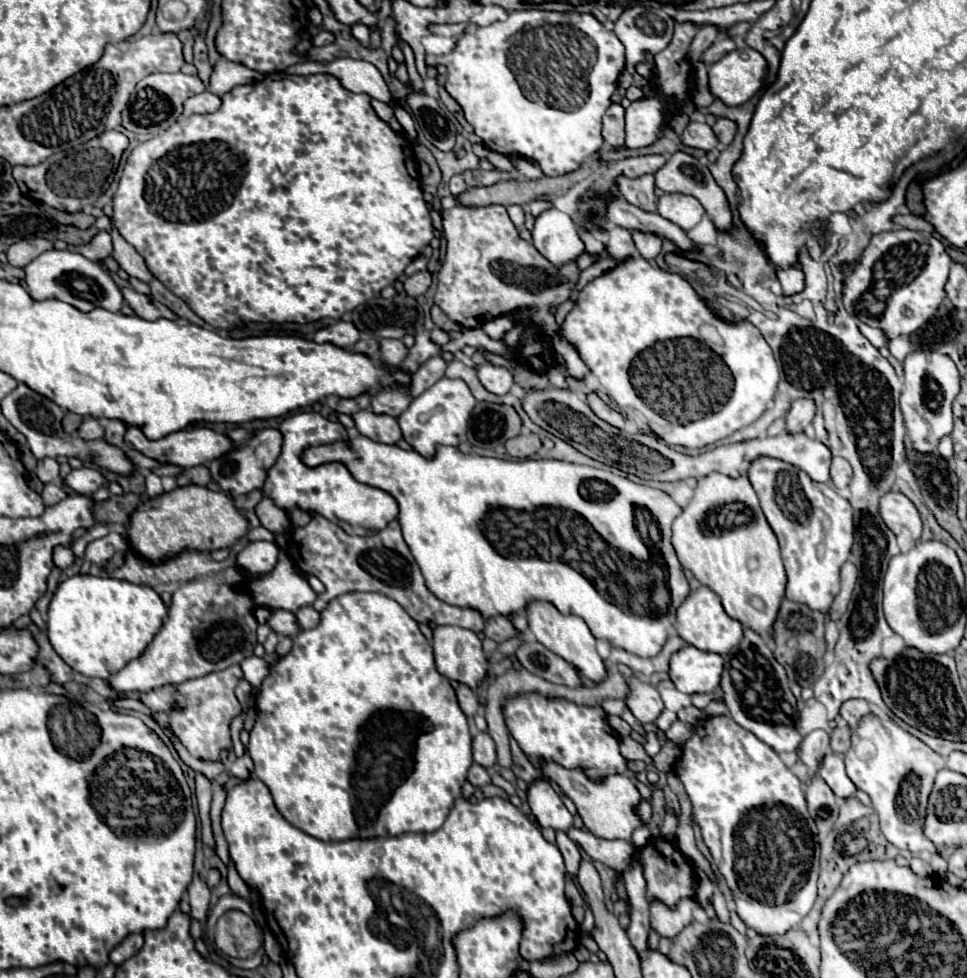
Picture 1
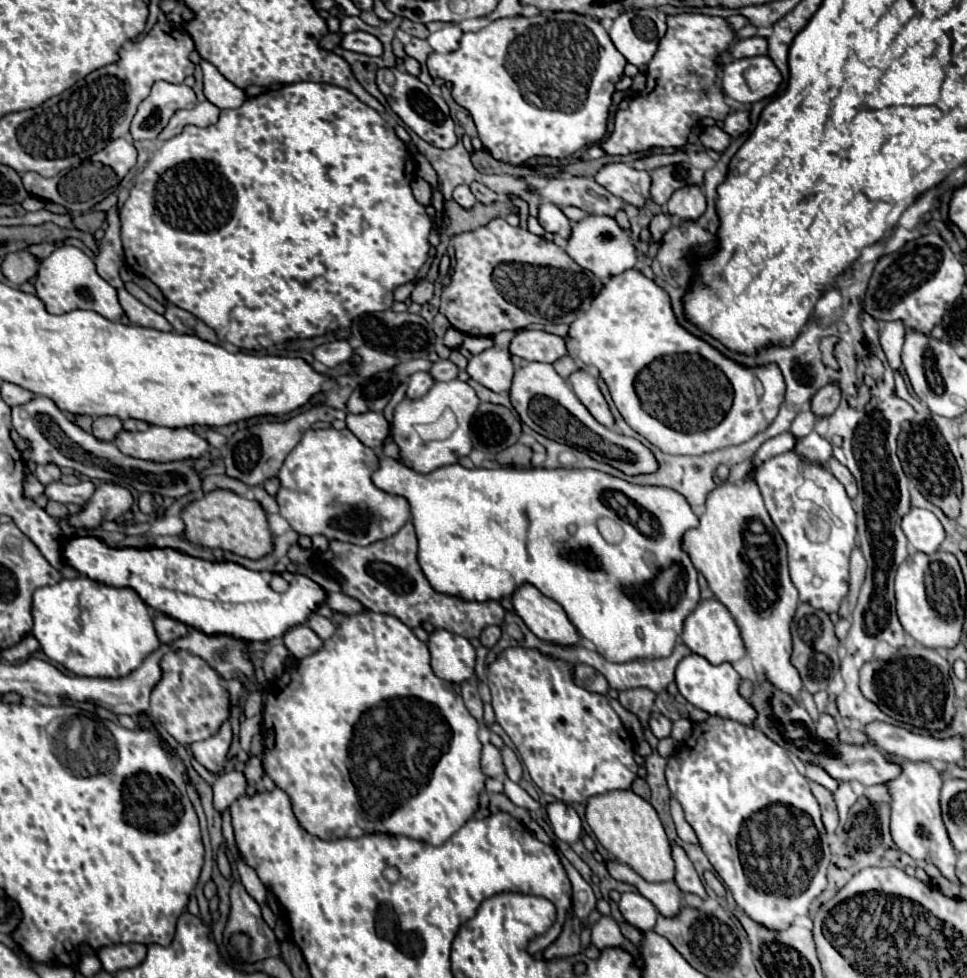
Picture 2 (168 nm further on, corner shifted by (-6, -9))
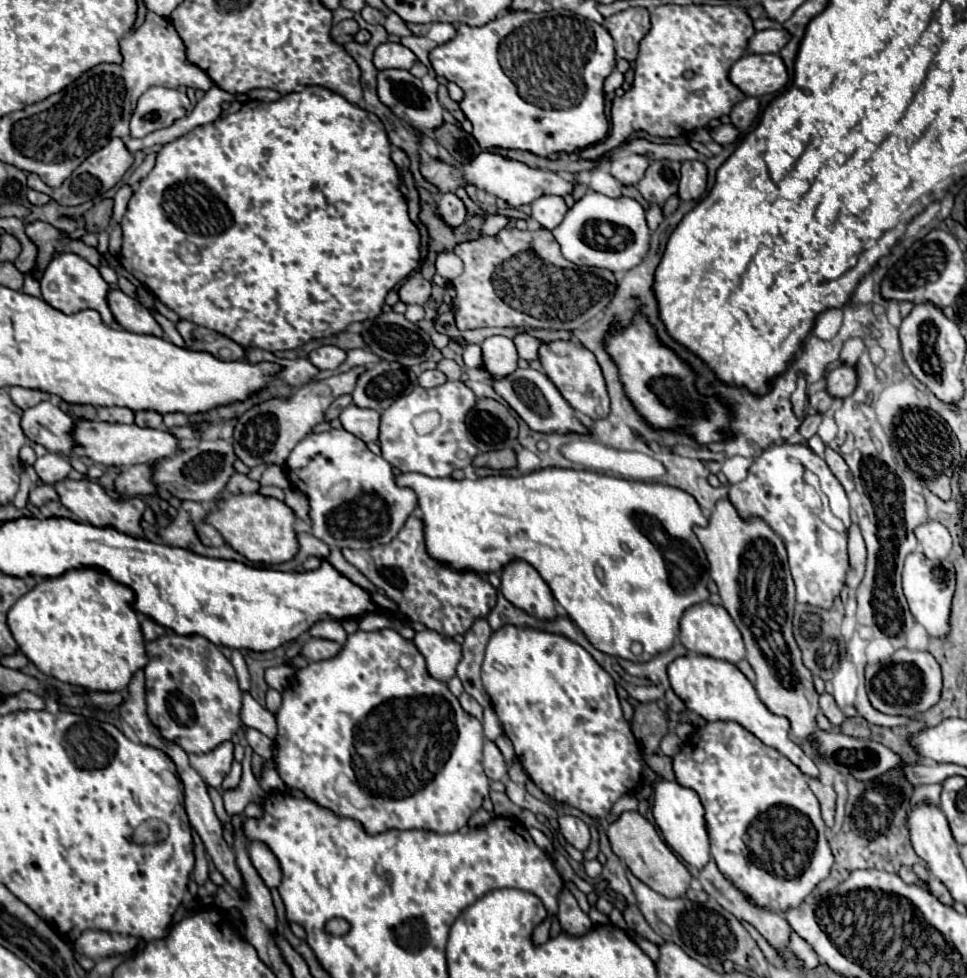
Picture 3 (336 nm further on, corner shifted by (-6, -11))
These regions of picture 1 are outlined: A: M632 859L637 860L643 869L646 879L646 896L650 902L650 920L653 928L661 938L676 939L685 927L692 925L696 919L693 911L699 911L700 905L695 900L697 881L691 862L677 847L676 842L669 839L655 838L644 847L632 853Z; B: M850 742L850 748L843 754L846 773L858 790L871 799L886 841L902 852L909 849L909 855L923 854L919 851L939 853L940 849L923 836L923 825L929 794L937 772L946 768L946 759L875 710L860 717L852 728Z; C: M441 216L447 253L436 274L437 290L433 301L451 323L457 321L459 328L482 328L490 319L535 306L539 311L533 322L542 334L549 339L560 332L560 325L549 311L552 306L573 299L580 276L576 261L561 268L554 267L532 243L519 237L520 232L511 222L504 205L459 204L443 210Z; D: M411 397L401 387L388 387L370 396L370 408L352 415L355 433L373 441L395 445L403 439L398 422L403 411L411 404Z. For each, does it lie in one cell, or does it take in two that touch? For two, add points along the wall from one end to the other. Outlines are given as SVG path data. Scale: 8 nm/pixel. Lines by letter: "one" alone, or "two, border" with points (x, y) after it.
A: two, border (694, 899), (691, 897), (683, 898), (673, 908), (669, 908), (660, 901), (650, 902)
B: one
C: one
D: two, border (368, 409), (374, 413), (388, 414), (397, 419)

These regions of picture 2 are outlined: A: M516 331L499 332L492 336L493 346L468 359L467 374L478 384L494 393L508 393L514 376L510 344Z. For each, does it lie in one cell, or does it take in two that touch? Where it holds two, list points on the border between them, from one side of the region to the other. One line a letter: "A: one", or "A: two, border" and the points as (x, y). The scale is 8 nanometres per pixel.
A: one

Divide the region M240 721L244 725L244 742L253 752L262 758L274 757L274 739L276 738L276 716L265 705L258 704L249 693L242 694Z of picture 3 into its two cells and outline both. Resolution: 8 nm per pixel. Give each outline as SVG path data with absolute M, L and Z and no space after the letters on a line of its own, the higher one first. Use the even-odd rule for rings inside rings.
M249 693L242 694L242 707L240 721L245 729L254 728L269 736L271 740L276 738L276 716L267 710L265 705L258 704Z
M254 728L245 729L244 733L247 733L247 740L244 735L244 742L248 743L254 753L265 759L274 757L274 740Z

